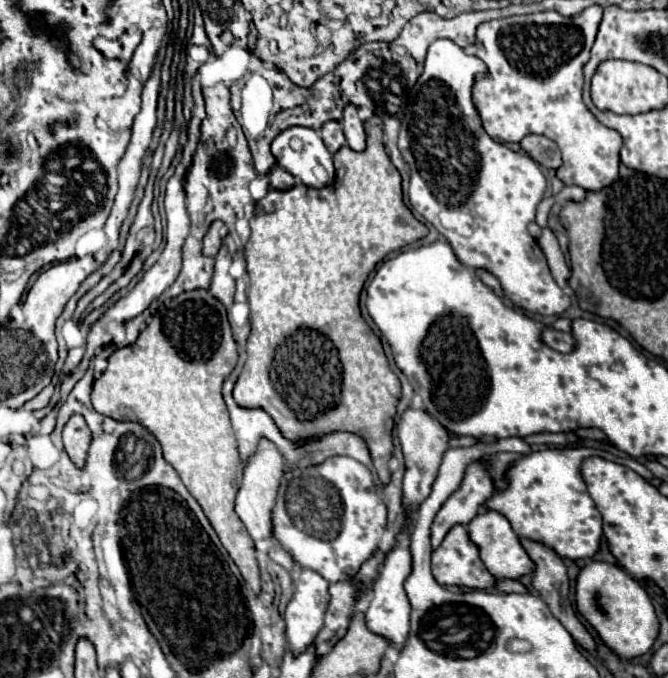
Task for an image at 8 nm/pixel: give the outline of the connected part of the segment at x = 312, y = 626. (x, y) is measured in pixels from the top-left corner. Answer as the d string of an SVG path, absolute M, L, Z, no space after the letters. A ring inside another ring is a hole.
M302 570L298 578L294 580L294 596L288 602L286 608L286 650L292 652L292 656L302 654L316 638L320 628L324 626L324 612L328 608L330 594L328 594L328 580L324 580L318 572L314 570Z

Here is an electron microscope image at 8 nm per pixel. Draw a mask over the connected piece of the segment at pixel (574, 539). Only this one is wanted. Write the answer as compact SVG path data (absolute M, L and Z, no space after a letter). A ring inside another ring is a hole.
M548 448L542 452L530 452L516 462L504 474L504 480L496 484L494 494L484 502L486 510L504 514L518 538L528 538L552 548L564 560L588 560L600 550L602 516L592 502L586 482L580 474L582 460L588 456L602 456L606 460L630 466L644 480L652 480L652 472L630 456L614 456L594 448Z

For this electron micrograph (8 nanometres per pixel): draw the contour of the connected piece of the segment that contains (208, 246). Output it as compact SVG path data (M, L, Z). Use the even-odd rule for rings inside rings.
M220 220L210 224L210 228L208 228L206 236L204 236L204 250L202 250L206 256L216 256L218 254L220 246L222 246L222 236L220 236L220 228L222 226L224 224Z

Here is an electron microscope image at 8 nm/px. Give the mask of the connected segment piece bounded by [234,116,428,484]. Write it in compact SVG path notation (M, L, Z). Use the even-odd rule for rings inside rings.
M372 116L368 122L364 122L366 128L366 150L364 152L354 152L348 146L340 148L334 154L334 166L336 166L336 182L328 188L306 188L304 184L296 184L292 190L274 190L270 188L268 194L256 202L256 210L254 216L250 218L250 238L244 246L244 256L246 256L246 270L248 270L248 278L250 278L250 286L248 286L248 302L250 302L250 324L252 324L252 334L248 338L248 360L242 368L242 374L236 380L234 386L234 400L238 406L242 408L262 408L266 414L270 414L270 418L278 424L278 430L282 432L282 436L286 436L286 440L294 440L294 444L302 444L310 438L322 438L326 434L332 432L352 432L358 434L372 456L374 468L378 472L378 478L382 484L390 482L390 472L388 472L388 460L392 456L392 428L394 428L394 414L396 414L396 404L400 398L400 382L396 378L396 374L390 370L386 354L382 350L382 344L378 340L378 336L372 332L372 328L366 324L366 320L360 316L360 292L364 286L364 280L368 278L368 274L374 270L374 266L384 260L390 252L400 250L402 246L416 242L420 238L424 238L428 234L428 228L418 222L412 212L404 206L402 202L402 186L400 186L400 174L398 170L392 166L388 154L384 152L384 144L382 144L382 120L378 116Z

